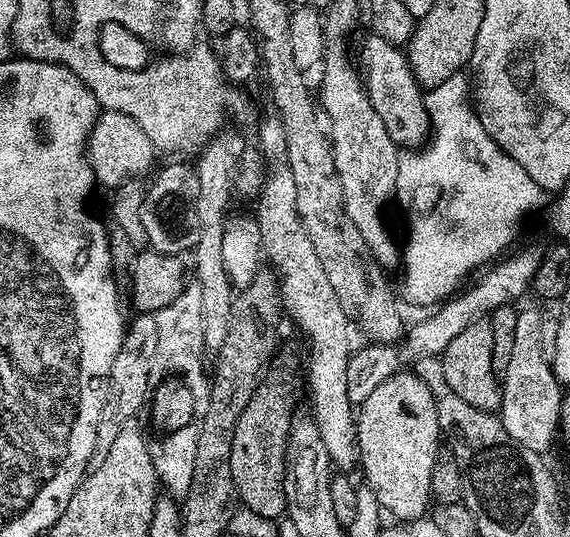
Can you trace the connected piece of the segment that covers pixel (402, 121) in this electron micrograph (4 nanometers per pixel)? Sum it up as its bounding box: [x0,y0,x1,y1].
[361,34,431,150]

